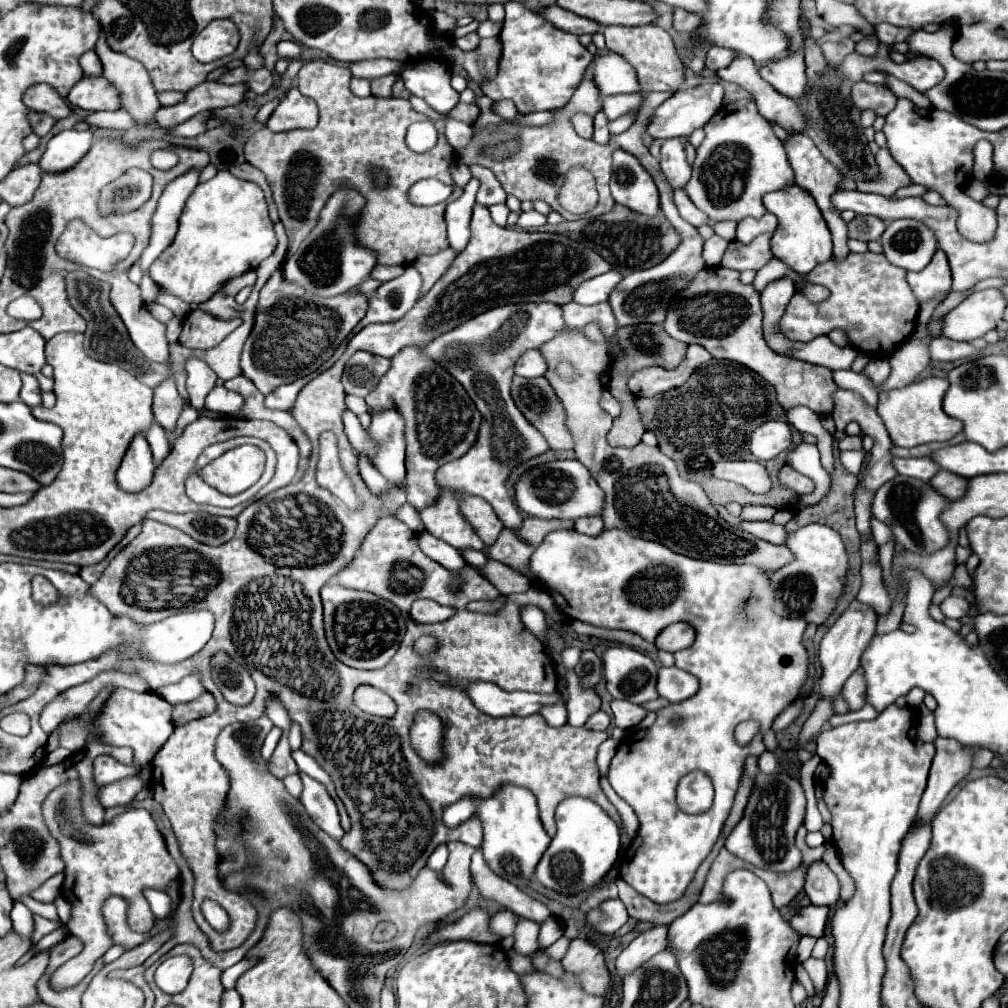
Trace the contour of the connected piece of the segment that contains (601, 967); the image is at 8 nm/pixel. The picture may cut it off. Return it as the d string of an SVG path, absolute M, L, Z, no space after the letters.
M573 939L565 955L565 971L579 977L581 987L593 995L607 995L611 991L611 975L607 971L601 949L585 939Z

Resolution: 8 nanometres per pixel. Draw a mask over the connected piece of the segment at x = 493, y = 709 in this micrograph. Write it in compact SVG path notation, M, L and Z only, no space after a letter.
M471 683L469 685L469 697L475 703L477 709L481 709L487 715L493 717L505 717L505 715L535 715L541 707L561 703L565 697L561 693L553 695L537 695L537 693L523 693L523 691L503 691L493 683Z

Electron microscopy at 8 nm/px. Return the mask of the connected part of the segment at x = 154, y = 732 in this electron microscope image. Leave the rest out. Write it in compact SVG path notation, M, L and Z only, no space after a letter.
M117 689L117 691L113 691L113 697L107 699L101 715L97 717L97 721L93 721L93 725L91 725L91 721L87 721L85 715L83 715L83 719L85 719L85 727L87 727L87 733L89 733L91 739L99 739L101 737L99 741L105 741L107 745L117 745L117 747L125 745L125 747L131 747L133 753L135 753L135 763L137 765L147 765L147 763L151 763L151 759L155 757L155 753L165 745L165 741L169 739L169 735L173 733L171 711L173 711L173 707L165 699L157 697L153 691L137 693L137 691L129 691L129 689Z

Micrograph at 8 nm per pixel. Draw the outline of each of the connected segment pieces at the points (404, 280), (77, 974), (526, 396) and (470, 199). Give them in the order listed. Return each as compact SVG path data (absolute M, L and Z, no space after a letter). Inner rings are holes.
M407 267L403 275L381 283L381 287L375 289L375 293L369 297L367 315L357 323L353 333L369 323L389 323L401 319L421 297L421 283L423 279L413 267Z
M51 797L45 799L43 805L43 819L49 829L49 833L59 841L63 849L63 861L65 861L65 899L71 905L71 917L67 921L67 929L81 937L83 951L71 959L69 963L63 963L53 975L51 975L51 989L61 991L69 989L87 977L87 973L93 969L93 963L113 945L113 939L109 939L105 919L101 915L101 905L111 895L121 895L129 901L129 915L127 923L137 933L147 933L155 925L157 917L153 915L143 889L159 889L167 891L169 885L179 877L179 869L175 861L171 859L165 841L147 809L129 809L113 819L113 823L105 823L101 827L91 827L83 817L79 815L79 807L73 809L73 825L91 837L93 843L79 843L75 839L69 839L61 833L57 821L55 821L55 801Z
M513 377L511 395L527 421L545 435L553 451L573 449L573 435L565 425L565 409L545 377Z
M471 179L465 185L463 195L457 201L451 201L445 207L445 223L447 223L447 235L449 245L459 253L465 249L469 239L469 221L471 221L471 209L475 205L475 193L479 189L479 181Z

